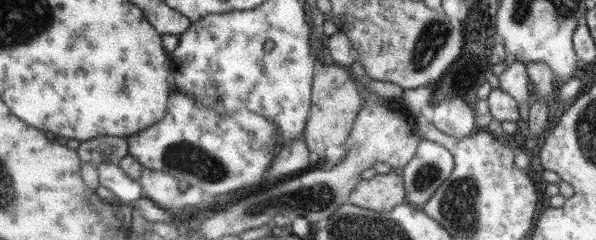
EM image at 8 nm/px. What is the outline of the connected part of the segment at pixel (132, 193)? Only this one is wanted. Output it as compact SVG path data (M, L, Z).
M100 163L95 166L99 174L99 184L111 190L117 205L132 206L142 196L143 186L130 178L118 165Z

